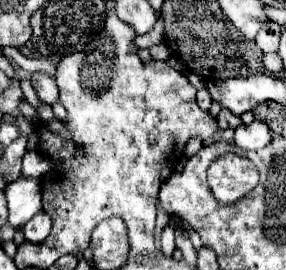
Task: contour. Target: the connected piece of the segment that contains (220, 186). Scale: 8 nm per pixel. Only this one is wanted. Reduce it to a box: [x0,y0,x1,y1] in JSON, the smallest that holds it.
[208,154,258,206]

